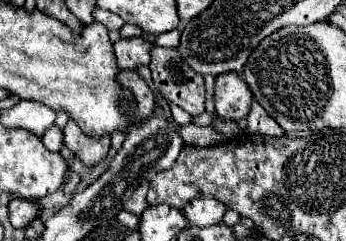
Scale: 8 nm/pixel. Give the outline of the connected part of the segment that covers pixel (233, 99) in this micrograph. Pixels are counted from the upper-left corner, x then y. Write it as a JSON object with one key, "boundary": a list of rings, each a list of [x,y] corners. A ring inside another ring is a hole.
{"boundary":[[[231,71],[231,73],[217,75],[213,99],[219,117],[239,121],[247,117],[253,103],[253,93],[241,75]]]}

